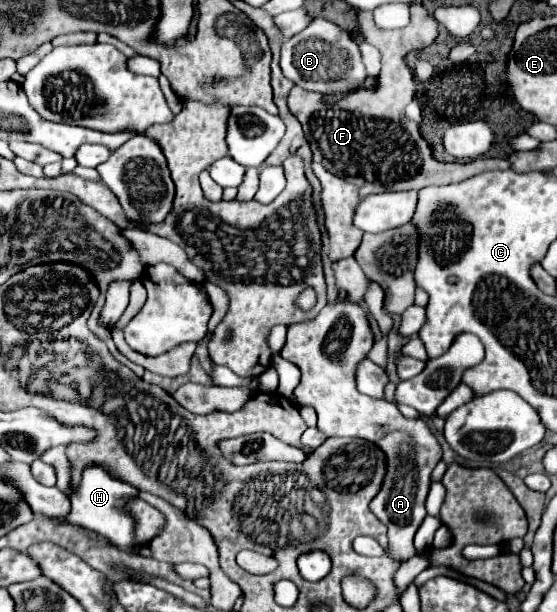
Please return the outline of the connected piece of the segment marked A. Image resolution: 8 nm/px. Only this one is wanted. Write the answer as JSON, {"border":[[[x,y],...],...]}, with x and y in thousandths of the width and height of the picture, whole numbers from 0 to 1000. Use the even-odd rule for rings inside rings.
{"border":[[[598,495],[576,505],[562,525],[524,529],[515,539],[515,557],[504,570],[504,583],[530,593],[540,603],[540,626],[530,636],[537,662],[555,662],[569,672],[573,701],[587,714],[641,714],[677,727],[695,747],[695,773],[684,802],[666,819],[666,835],[698,861],[698,904],[709,913],[731,917],[749,900],[741,894],[741,874],[763,848],[763,815],[770,806],[770,779],[781,760],[792,753],[792,727],[770,704],[759,685],[731,685],[698,655],[662,652],[641,639],[637,606],[670,567],[670,544],[652,505],[634,495]],[[616,521],[616,547],[598,547]],[[591,554],[605,554],[616,567],[587,574]]]}

